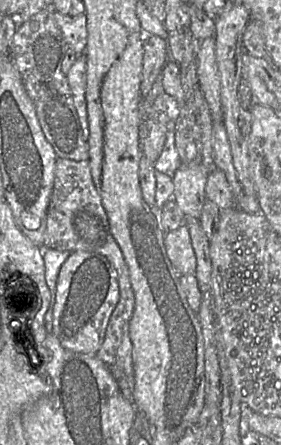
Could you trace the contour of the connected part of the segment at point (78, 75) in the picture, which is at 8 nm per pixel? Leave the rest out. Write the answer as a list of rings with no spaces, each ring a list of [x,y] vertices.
[[[84,53],[78,54],[77,59],[66,73],[66,78],[72,93],[73,103],[79,118],[83,135],[85,138],[89,136],[89,121],[87,113],[87,102],[86,102],[86,57]]]

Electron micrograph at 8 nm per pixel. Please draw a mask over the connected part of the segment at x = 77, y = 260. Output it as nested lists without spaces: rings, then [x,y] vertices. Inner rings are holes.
[[[73,252],[58,274],[52,333],[63,348],[95,355],[104,341],[109,319],[118,301],[117,272],[107,258],[92,252]]]

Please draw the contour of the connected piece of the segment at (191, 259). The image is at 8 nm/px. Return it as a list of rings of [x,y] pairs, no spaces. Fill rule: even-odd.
[[[182,224],[177,229],[165,233],[164,245],[170,262],[179,274],[195,273],[196,257],[187,225]]]

